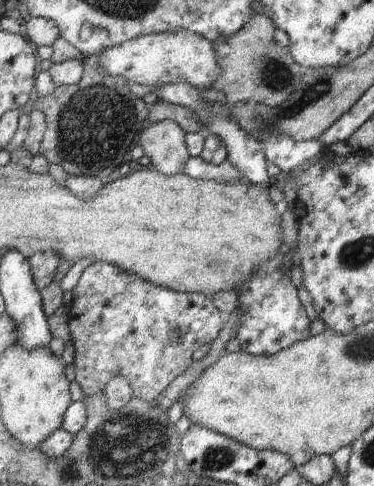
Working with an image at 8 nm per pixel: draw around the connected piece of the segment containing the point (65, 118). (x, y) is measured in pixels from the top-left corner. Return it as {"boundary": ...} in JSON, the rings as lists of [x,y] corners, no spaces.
{"boundary":[[[85,64],[83,75],[81,76],[79,84],[71,84],[71,85],[56,85],[53,93],[48,94],[46,96],[38,97],[36,101],[34,101],[35,109],[39,109],[39,111],[43,111],[46,117],[47,128],[44,132],[43,140],[40,143],[40,154],[47,158],[50,164],[57,164],[61,166],[67,173],[67,176],[93,176],[95,178],[104,179],[103,175],[109,175],[109,173],[113,173],[121,163],[123,163],[123,159],[125,159],[125,155],[123,153],[130,152],[131,148],[134,145],[133,140],[137,139],[138,136],[142,133],[142,131],[149,125],[148,119],[148,109],[149,109],[149,99],[142,99],[137,97],[136,94],[131,92],[129,89],[130,83],[127,83],[125,80],[119,79],[119,77],[115,78],[112,75],[109,75],[107,72],[103,73],[101,69],[99,69],[95,64]]]}

